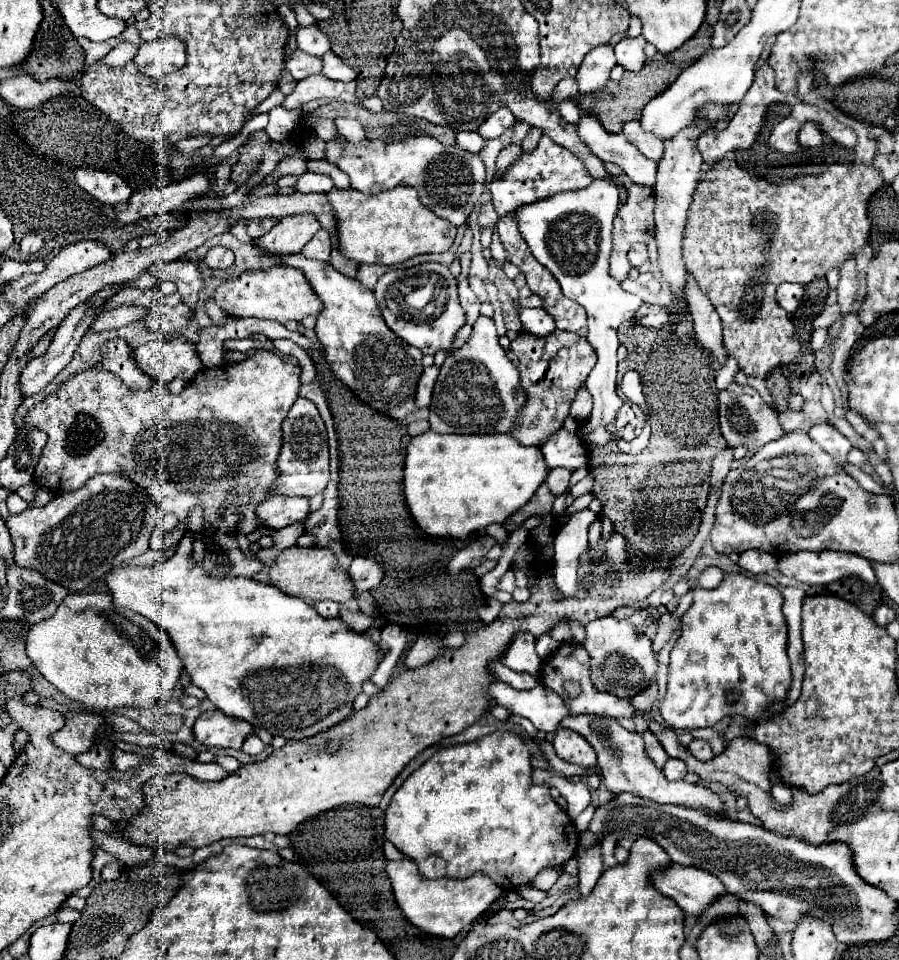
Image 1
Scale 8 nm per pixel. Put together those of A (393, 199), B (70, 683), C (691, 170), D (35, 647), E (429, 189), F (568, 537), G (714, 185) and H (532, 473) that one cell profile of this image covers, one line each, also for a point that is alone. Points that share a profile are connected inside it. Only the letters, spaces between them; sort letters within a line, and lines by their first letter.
A
B D
C
E
F
G
H

